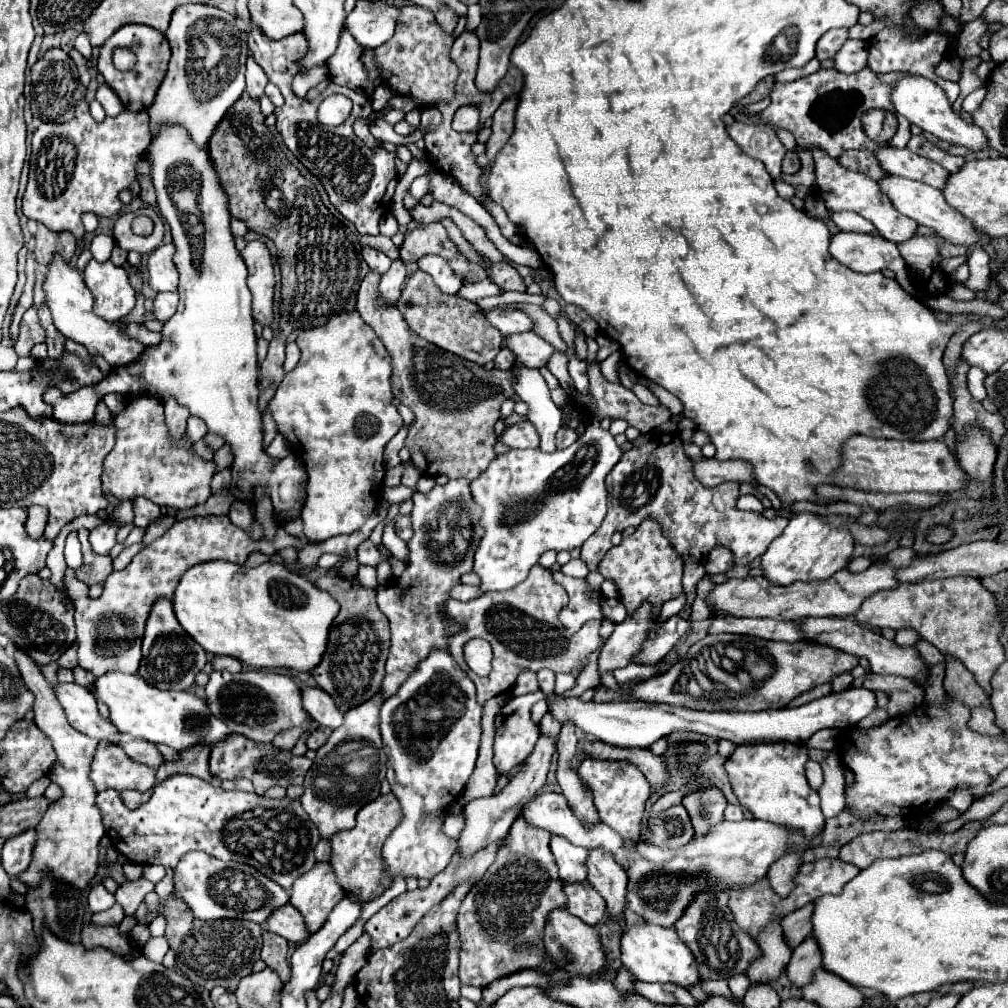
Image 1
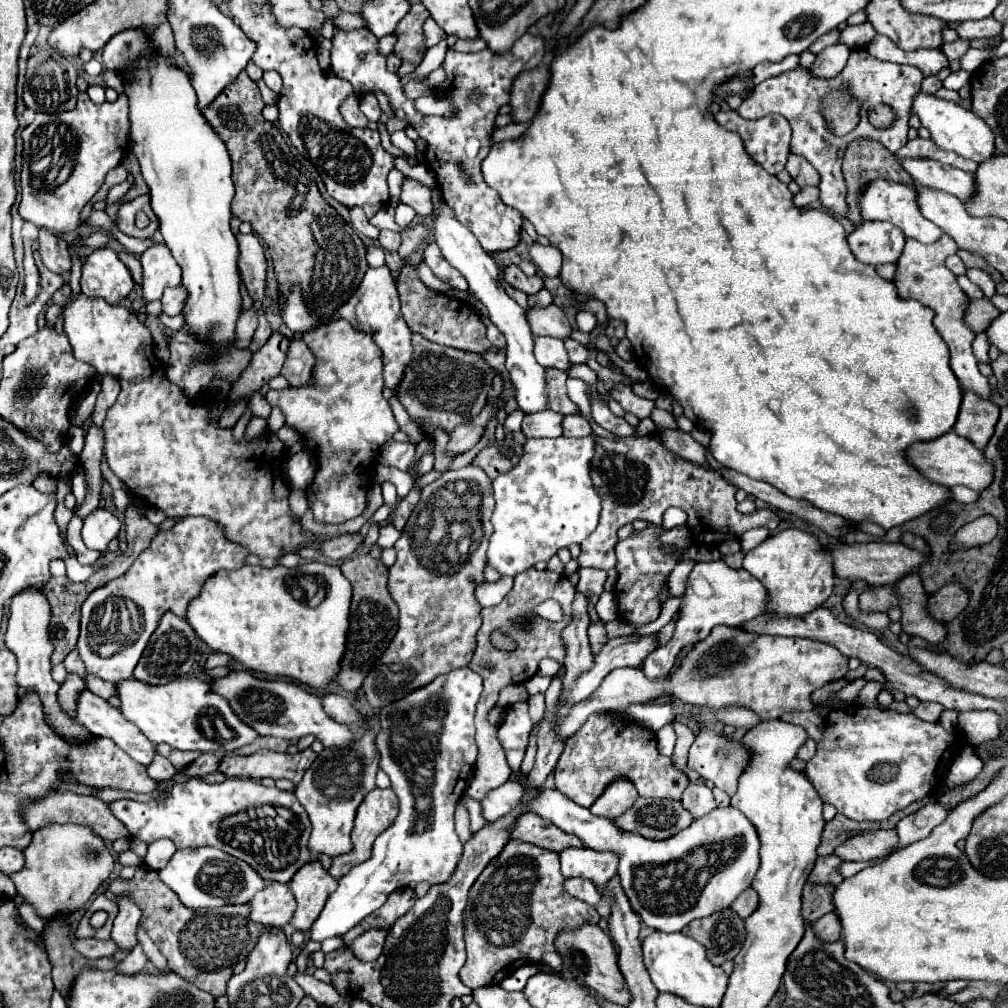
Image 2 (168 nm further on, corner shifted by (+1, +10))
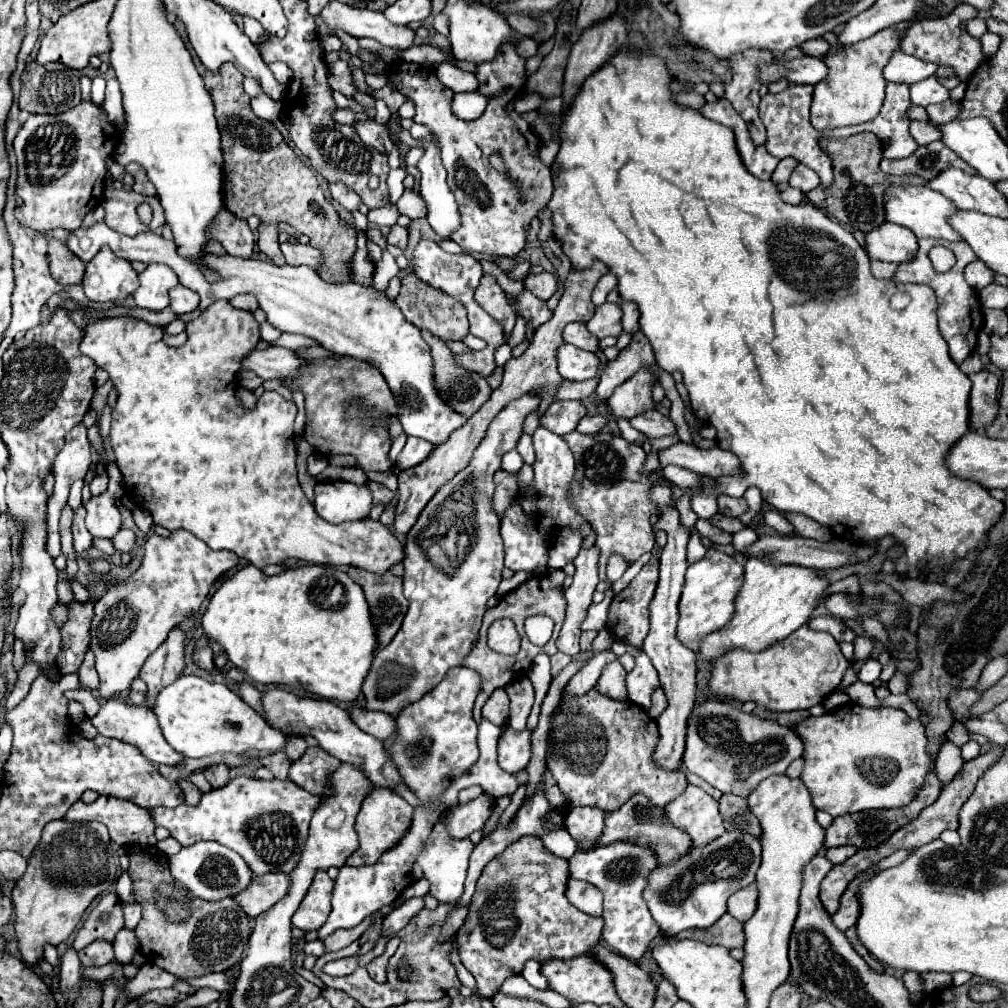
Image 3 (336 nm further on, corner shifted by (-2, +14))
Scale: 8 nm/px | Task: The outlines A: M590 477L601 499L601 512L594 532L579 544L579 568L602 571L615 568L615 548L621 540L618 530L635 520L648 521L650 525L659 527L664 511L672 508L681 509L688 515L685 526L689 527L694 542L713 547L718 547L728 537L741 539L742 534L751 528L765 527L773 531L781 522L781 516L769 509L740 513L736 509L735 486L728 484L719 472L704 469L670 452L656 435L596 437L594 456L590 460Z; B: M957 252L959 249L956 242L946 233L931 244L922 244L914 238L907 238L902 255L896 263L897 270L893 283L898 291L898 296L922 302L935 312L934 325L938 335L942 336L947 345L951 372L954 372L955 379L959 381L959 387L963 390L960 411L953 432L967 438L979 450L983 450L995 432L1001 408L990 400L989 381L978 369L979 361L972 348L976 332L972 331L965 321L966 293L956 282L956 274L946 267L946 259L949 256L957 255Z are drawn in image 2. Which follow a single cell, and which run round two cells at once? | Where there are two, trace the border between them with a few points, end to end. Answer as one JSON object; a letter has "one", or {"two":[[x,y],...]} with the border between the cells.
{"A":"one","B":{"two":[[963,391],[971,390],[982,398],[989,399]]}}

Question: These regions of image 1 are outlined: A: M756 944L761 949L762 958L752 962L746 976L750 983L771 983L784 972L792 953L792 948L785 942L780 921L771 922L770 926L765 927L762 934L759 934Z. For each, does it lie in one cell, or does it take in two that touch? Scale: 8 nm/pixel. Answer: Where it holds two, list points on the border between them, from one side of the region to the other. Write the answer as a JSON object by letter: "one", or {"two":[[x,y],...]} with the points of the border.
{"A":"one"}

